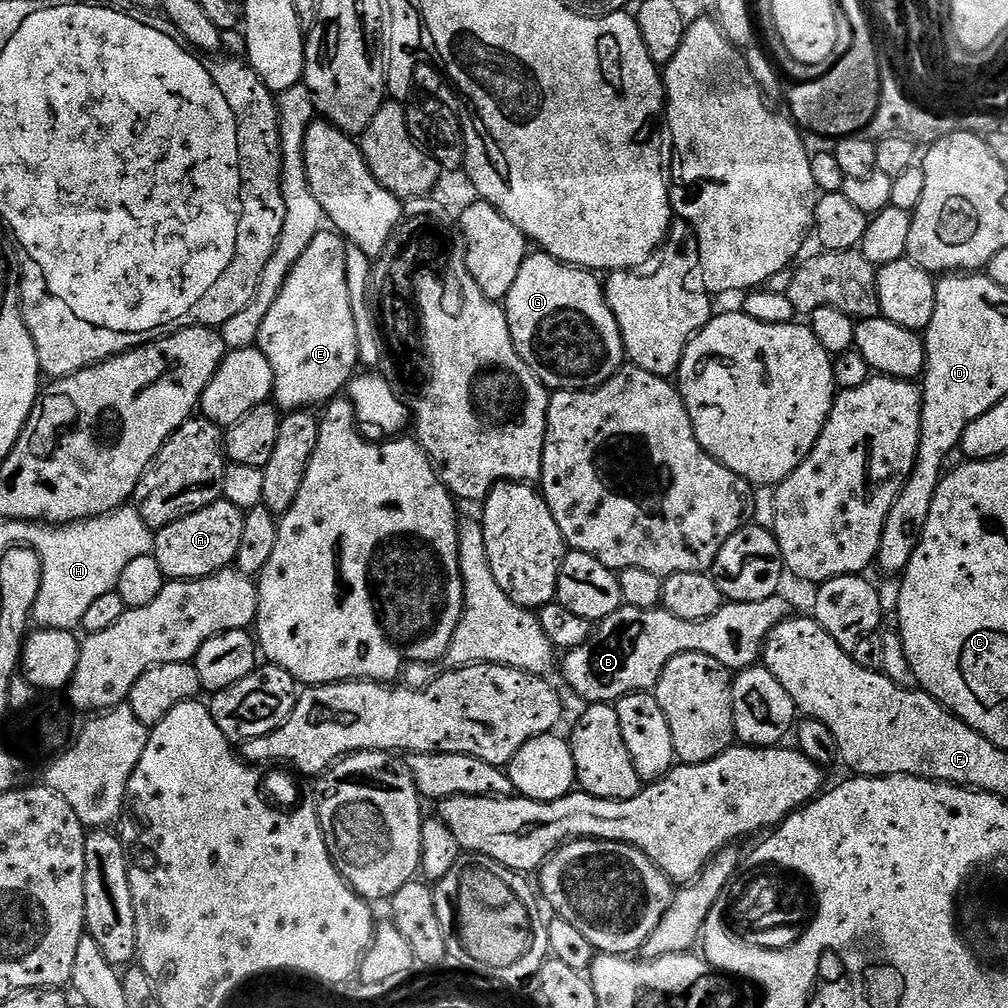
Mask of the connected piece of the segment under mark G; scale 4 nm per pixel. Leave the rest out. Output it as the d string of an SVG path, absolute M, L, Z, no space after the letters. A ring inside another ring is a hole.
M543 250L533 251L526 262L522 262L522 270L518 270L518 279L506 301L506 311L518 354L522 354L549 390L578 392L597 388L625 367L624 339L616 315L604 294L601 277L589 269L563 264Z

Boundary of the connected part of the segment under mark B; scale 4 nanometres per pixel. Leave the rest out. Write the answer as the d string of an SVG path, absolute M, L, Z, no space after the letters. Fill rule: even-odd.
M777 594L766 598L762 602L746 602L734 604L725 602L714 614L714 618L706 618L702 622L686 622L686 618L674 618L674 614L651 608L630 608L622 606L605 620L599 621L598 627L592 633L592 639L580 648L570 648L563 653L564 680L588 704L612 704L627 696L629 692L647 692L655 689L662 670L666 670L666 662L678 654L697 652L706 654L729 670L743 670L751 668L761 659L764 643L769 634L780 625L783 620L789 619L788 604L783 595Z

